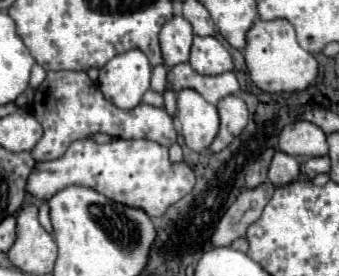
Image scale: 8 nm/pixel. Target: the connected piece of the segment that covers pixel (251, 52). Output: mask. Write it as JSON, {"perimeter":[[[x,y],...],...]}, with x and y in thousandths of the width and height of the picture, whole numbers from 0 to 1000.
{"perimeter":[[[755,72],[726,123],[720,210],[737,261],[743,297],[779,333],[873,333],[903,326],[938,275],[938,225],[932,210],[885,174],[873,152],[867,94],[844,72]]]}

